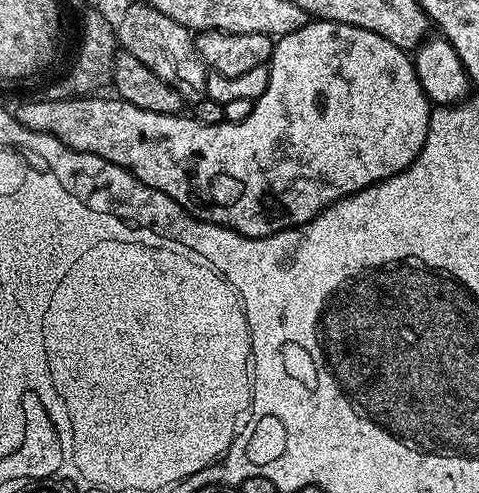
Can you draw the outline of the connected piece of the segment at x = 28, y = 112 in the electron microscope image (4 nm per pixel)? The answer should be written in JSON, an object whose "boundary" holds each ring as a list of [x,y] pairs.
{"boundary":[[[312,21],[296,33],[288,33],[275,42],[274,56],[270,58],[268,66],[270,69],[268,89],[260,98],[254,100],[254,108],[250,116],[239,123],[225,122],[220,125],[204,125],[193,117],[182,119],[181,114],[152,113],[148,109],[140,109],[117,97],[111,98],[112,100],[90,97],[85,101],[69,102],[35,98],[32,103],[20,104],[16,109],[16,116],[30,131],[49,131],[72,151],[87,151],[104,161],[120,165],[129,175],[134,176],[146,187],[151,187],[172,197],[172,201],[176,201],[188,214],[203,219],[205,223],[215,223],[225,230],[235,231],[244,237],[253,239],[263,239],[269,235],[311,223],[317,215],[334,203],[347,199],[350,195],[355,195],[356,192],[373,186],[374,183],[383,183],[385,179],[408,169],[424,149],[424,141],[428,137],[432,104],[426,98],[424,89],[420,85],[420,77],[414,68],[413,58],[396,45],[392,45],[392,41],[380,37],[380,33],[372,33],[368,29],[360,29],[356,25],[340,25],[332,21]]]}

